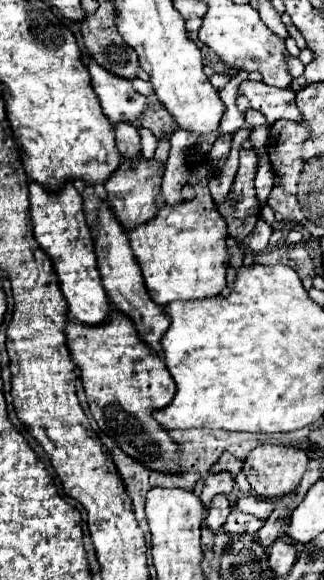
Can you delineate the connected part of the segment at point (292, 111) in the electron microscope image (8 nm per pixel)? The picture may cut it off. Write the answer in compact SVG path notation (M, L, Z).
M243 80L243 82L239 84L239 94L241 94L241 96L245 96L245 98L249 98L251 108L253 108L253 110L259 110L259 112L267 118L267 122L269 123L261 125L267 126L267 130L270 130L271 124L273 124L275 120L279 120L279 118L287 118L287 120L301 120L301 114L299 114L297 106L295 106L295 92L293 92L293 88L277 88L277 86L267 86L265 82Z

